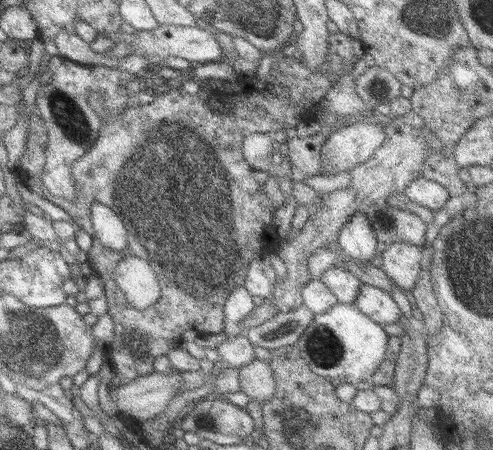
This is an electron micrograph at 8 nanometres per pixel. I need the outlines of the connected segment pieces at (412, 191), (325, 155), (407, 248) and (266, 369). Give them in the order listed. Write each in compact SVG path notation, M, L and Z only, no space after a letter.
M422 176L412 181L404 193L410 202L434 212L444 208L446 201L450 198L444 187Z
M361 120L356 123L340 127L334 133L328 134L327 140L322 146L321 162L322 171L320 174L340 174L348 171L353 166L364 162L375 154L375 150L385 141L385 124L366 123Z
M394 243L386 246L382 254L381 270L398 287L410 291L422 270L422 248L406 243Z
M254 359L239 370L240 388L252 402L268 402L275 393L275 380L269 364Z

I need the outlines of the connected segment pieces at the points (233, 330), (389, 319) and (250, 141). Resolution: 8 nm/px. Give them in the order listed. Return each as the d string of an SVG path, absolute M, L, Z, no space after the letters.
M239 285L235 288L226 299L225 315L223 320L224 334L228 338L234 338L243 335L241 322L243 318L251 313L251 310L256 306L252 301L252 295Z
M362 284L352 305L381 325L394 324L403 316L390 292L371 285Z
M252 133L243 138L243 157L253 170L270 173L272 164L272 138L266 133Z

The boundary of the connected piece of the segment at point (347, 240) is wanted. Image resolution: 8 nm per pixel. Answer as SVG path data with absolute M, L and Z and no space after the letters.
M362 211L354 214L337 234L335 247L356 264L368 264L376 255L376 234Z

